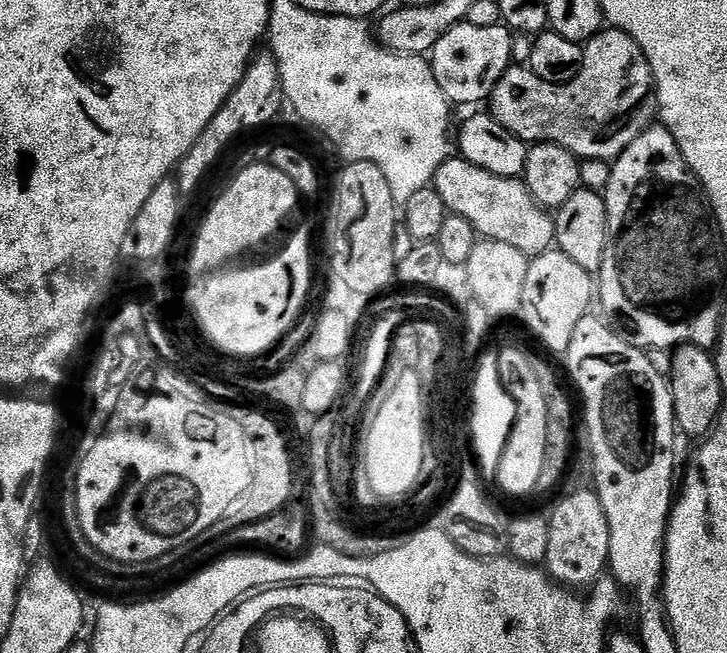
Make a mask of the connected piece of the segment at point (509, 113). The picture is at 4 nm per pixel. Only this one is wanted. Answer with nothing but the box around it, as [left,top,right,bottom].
[490,26,654,161]

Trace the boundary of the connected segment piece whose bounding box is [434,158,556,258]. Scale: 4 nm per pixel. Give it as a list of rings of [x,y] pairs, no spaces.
[[[449,158],[438,166],[434,181],[436,192],[449,213],[470,222],[477,237],[494,242],[506,242],[526,257],[539,256],[553,247],[556,221],[537,204],[523,179],[499,177],[487,173],[463,158]]]

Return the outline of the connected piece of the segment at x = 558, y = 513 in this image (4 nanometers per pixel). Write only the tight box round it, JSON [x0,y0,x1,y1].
[544,489,610,590]

